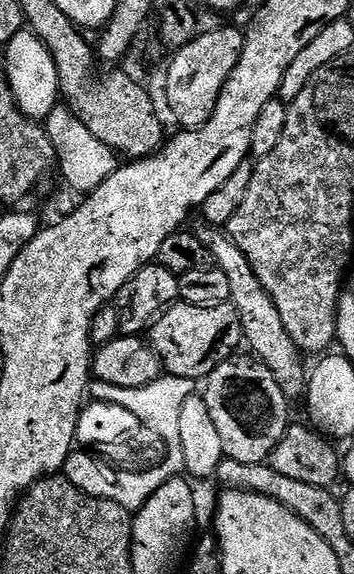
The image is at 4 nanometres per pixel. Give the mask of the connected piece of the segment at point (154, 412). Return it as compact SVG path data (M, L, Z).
M163 376L144 388L116 388L112 384L95 381L89 387L89 396L112 398L117 402L126 403L126 406L129 406L131 410L134 410L136 415L139 415L144 420L147 429L168 441L170 448L169 462L166 462L166 466L162 467L162 469L155 470L151 474L114 477L110 472L98 468L88 475L86 474L88 473L87 470L92 468L89 459L82 453L71 452L64 467L64 476L73 486L80 488L86 494L91 494L93 498L103 498L104 500L119 502L126 510L137 512L150 499L152 492L156 492L156 488L163 486L168 479L175 478L183 473L184 452L180 448L178 413L184 404L184 400L188 400L188 396L192 396L195 392L196 382L193 378L171 378L169 376Z

